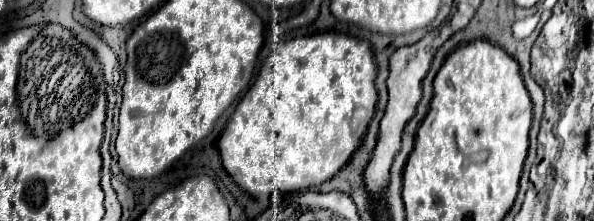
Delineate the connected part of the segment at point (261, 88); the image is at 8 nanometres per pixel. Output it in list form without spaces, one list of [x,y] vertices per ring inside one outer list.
[[[329,31],[317,33],[317,35],[309,35],[309,37],[296,37],[279,42],[263,62],[257,81],[251,85],[251,89],[239,101],[235,113],[229,119],[227,129],[223,131],[223,135],[219,139],[219,153],[221,153],[221,159],[223,159],[223,167],[227,169],[227,173],[235,179],[235,183],[241,189],[245,189],[247,193],[251,193],[253,198],[265,194],[269,202],[273,202],[275,199],[272,198],[273,196],[276,197],[276,195],[282,195],[284,193],[284,196],[286,196],[291,192],[305,191],[305,189],[311,189],[311,187],[319,187],[321,183],[325,183],[327,179],[331,179],[333,175],[339,173],[339,169],[349,161],[349,157],[359,147],[361,137],[367,131],[367,125],[369,125],[369,121],[373,117],[375,103],[377,103],[377,89],[373,85],[375,73],[377,73],[377,67],[375,67],[375,61],[373,61],[373,53],[369,49],[369,43],[367,41],[359,41],[354,36],[345,33]]]

